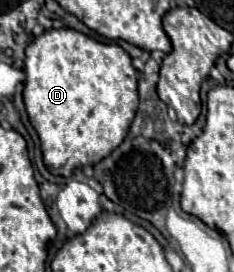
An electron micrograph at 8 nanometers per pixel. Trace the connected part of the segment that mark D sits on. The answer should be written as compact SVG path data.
M52 28L34 38L24 60L24 106L30 124L40 136L46 168L56 176L70 176L74 168L106 158L124 138L138 108L138 84L132 58L118 44L102 44L78 30Z

